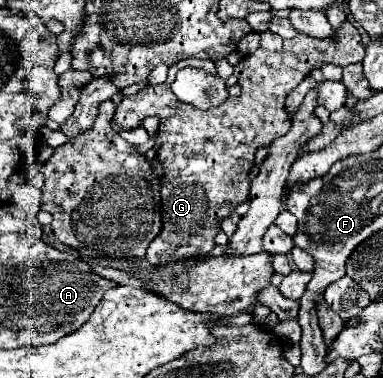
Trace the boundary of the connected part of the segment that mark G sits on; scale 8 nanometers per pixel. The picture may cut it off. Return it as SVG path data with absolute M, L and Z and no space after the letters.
M343 21L337 35L335 37L327 37L327 39L317 39L317 37L309 37L309 35L295 35L293 39L284 40L283 49L280 53L272 56L271 53L263 51L260 48L255 52L245 55L237 65L237 83L241 87L241 95L237 97L227 97L225 103L221 103L219 107L207 109L207 111L199 111L193 105L187 105L183 101L179 101L175 97L175 93L171 91L171 83L175 81L175 73L179 69L185 67L198 67L213 73L215 65L211 60L202 59L184 59L169 67L169 77L165 83L161 85L153 85L147 87L135 95L127 95L123 97L123 101L117 105L115 115L113 115L113 123L119 125L121 129L129 131L135 127L141 127L145 117L159 117L159 135L155 141L155 151L157 151L157 161L163 167L163 177L159 181L161 189L161 233L151 241L149 249L147 249L147 259L151 265L161 265L167 261L177 261L177 259L187 259L187 257L195 257L195 255L205 255L215 247L215 235L221 231L219 225L221 221L231 215L235 211L235 207L243 201L249 199L249 169L255 161L255 151L259 145L269 145L273 139L279 139L281 135L285 135L291 127L291 121L285 113L285 97L311 73L311 69L319 67L321 63L335 63L335 65L349 65L349 63L357 63L365 57L365 47L361 43L361 35L359 29L351 23L351 21Z

